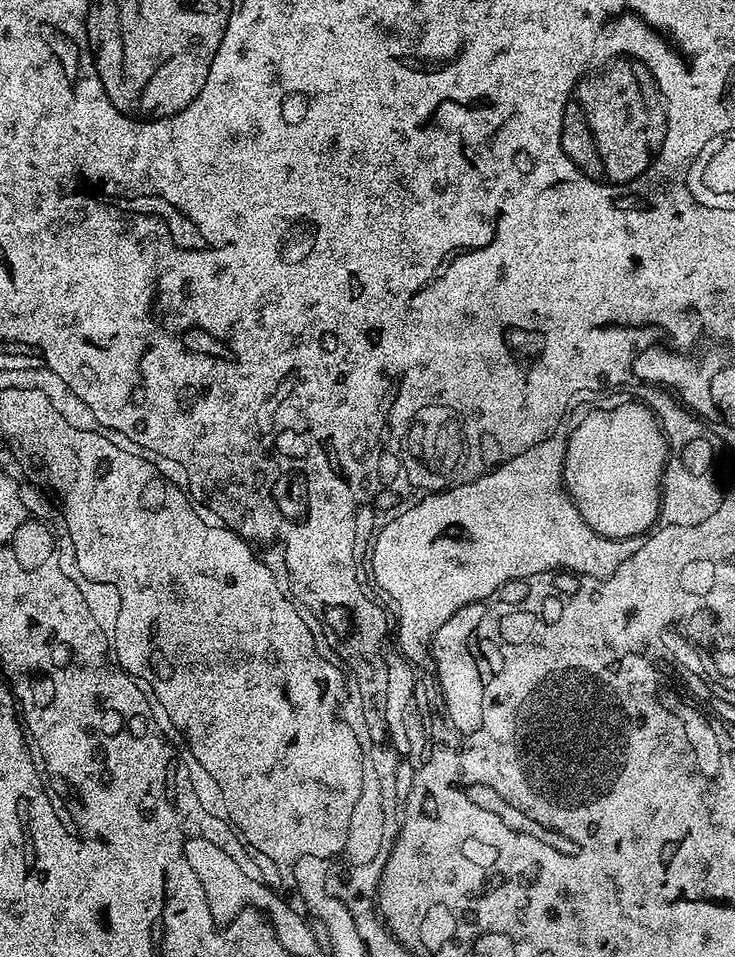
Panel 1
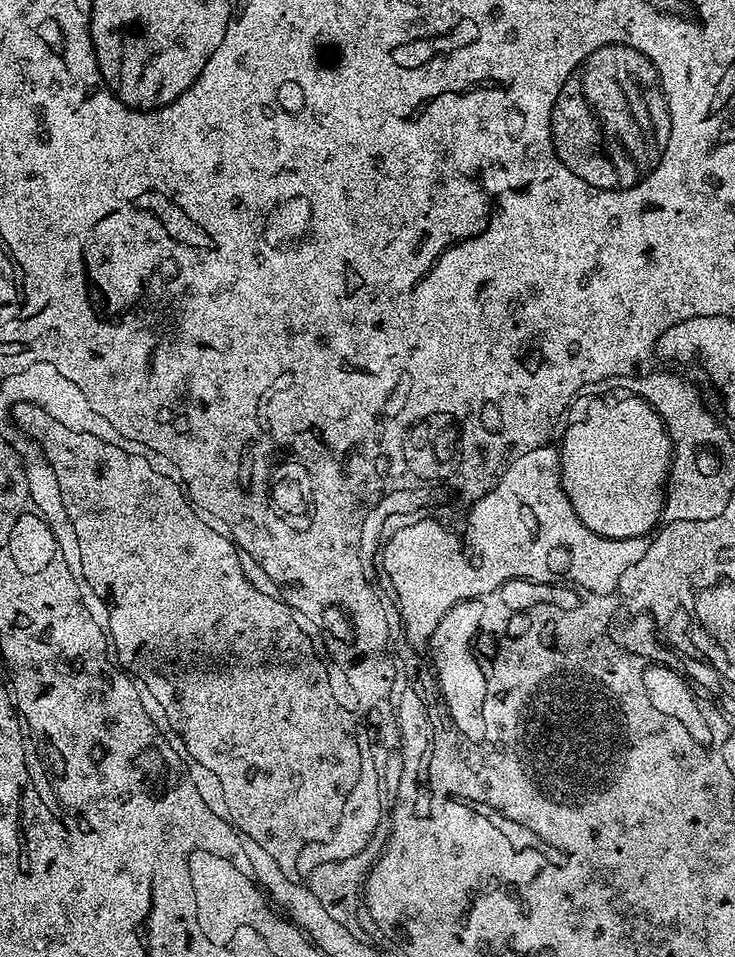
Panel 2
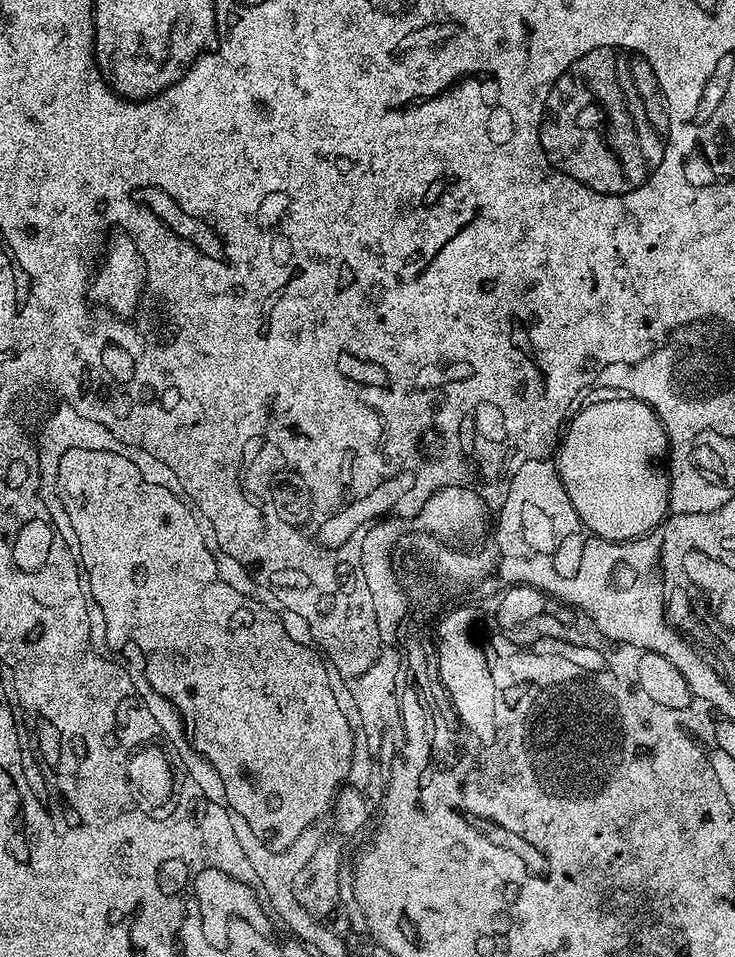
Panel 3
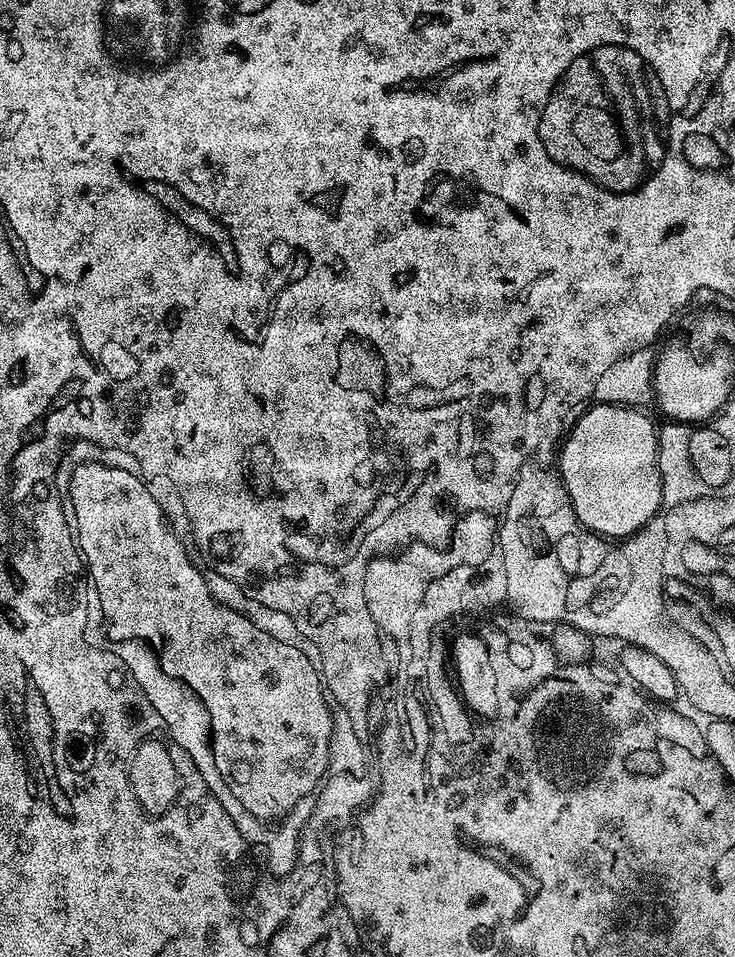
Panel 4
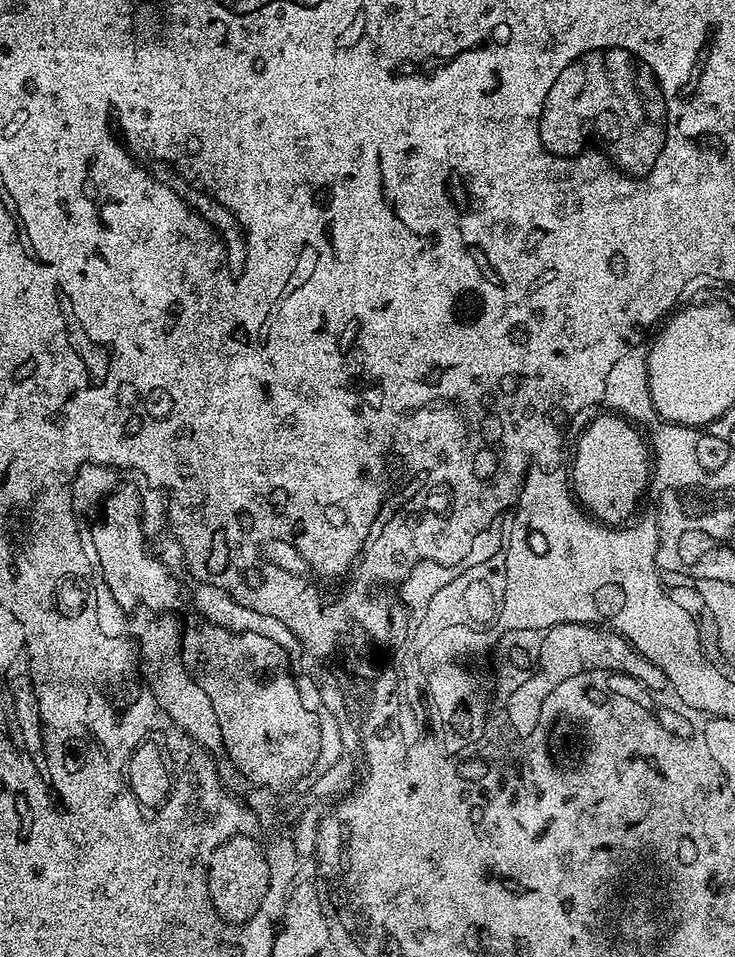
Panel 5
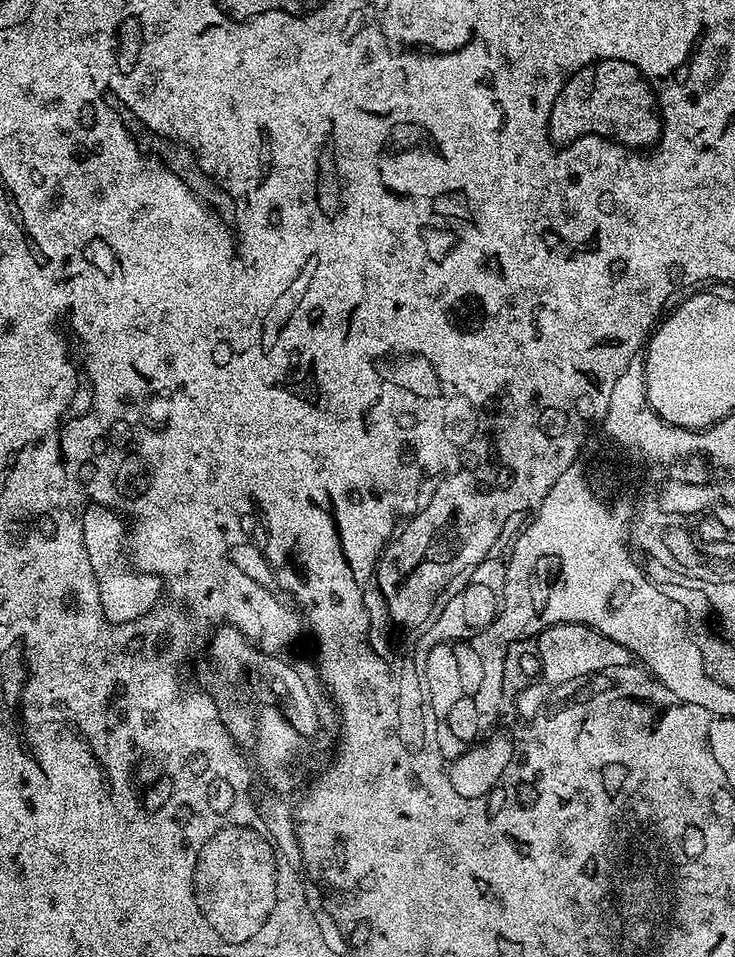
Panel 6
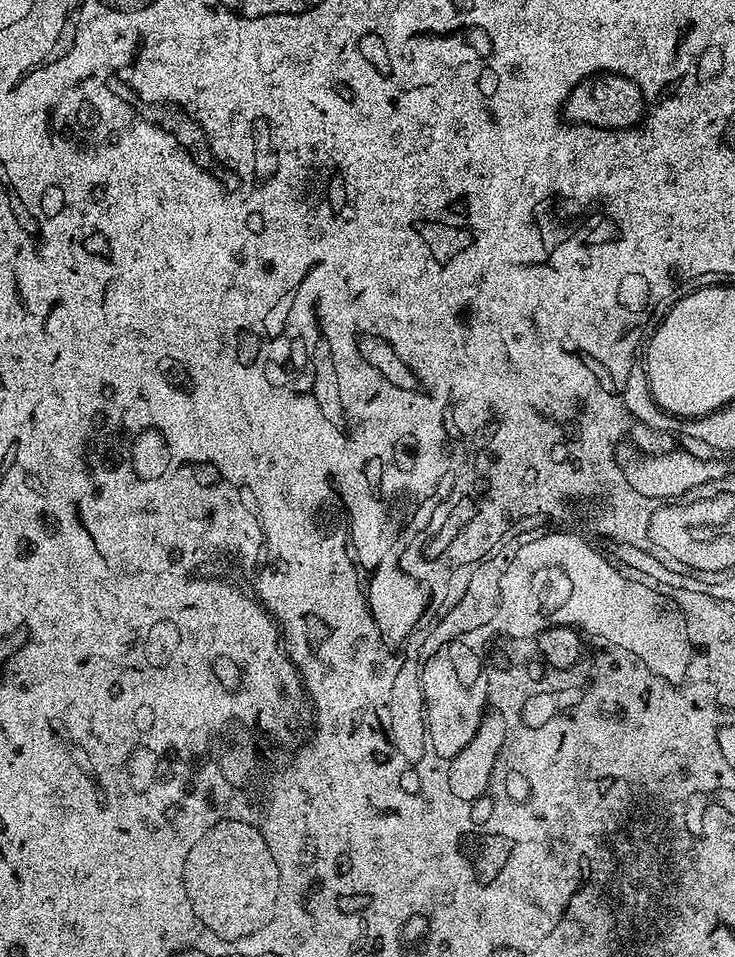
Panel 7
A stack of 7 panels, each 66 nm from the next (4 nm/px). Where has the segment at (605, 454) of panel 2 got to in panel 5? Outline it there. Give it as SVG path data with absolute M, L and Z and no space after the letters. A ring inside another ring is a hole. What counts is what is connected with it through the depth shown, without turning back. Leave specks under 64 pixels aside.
M597 414L588 421L583 432L574 440L574 451L570 456L570 487L577 504L589 516L602 524L620 526L637 515L640 499L645 499L650 488L650 448L640 437L641 429L631 420L619 414Z

